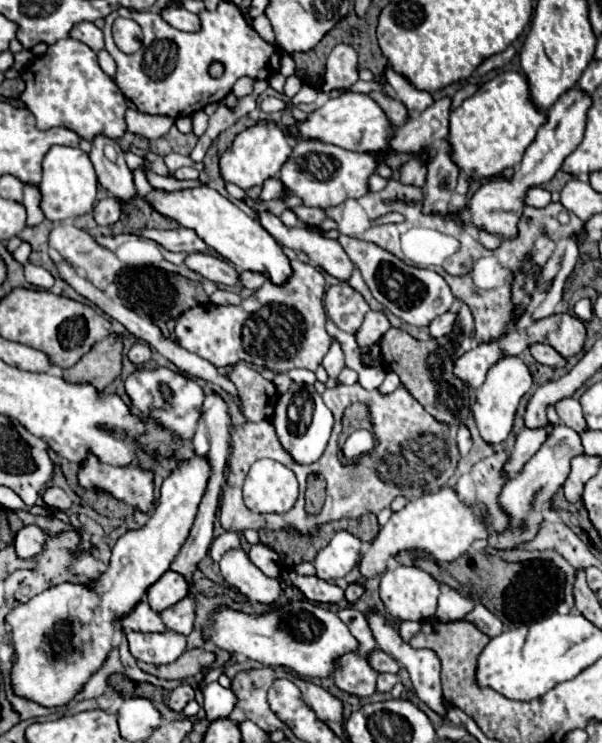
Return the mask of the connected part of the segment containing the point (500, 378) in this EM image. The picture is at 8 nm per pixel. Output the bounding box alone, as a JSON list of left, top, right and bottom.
[473,357,533,443]

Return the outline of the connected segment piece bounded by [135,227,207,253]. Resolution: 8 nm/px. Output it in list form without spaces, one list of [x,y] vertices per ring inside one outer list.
[[[179,227],[175,231],[159,231],[159,229],[141,229],[135,231],[135,235],[151,239],[159,243],[167,251],[183,251],[183,253],[195,253],[195,251],[207,251],[207,245],[195,235],[195,231]]]

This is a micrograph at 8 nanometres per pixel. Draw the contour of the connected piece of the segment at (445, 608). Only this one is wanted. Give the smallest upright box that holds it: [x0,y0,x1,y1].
[435,587,473,623]

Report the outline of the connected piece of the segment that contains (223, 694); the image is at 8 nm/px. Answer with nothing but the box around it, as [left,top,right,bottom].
[203,681,237,721]

